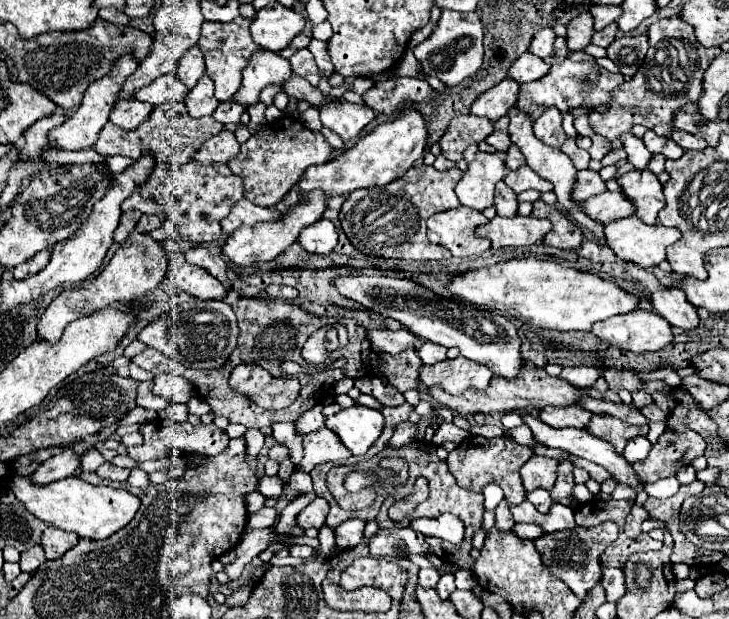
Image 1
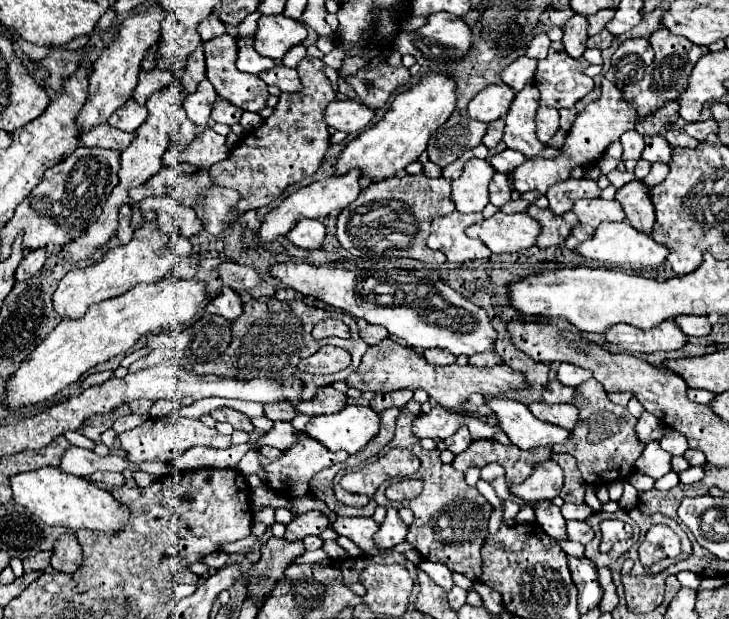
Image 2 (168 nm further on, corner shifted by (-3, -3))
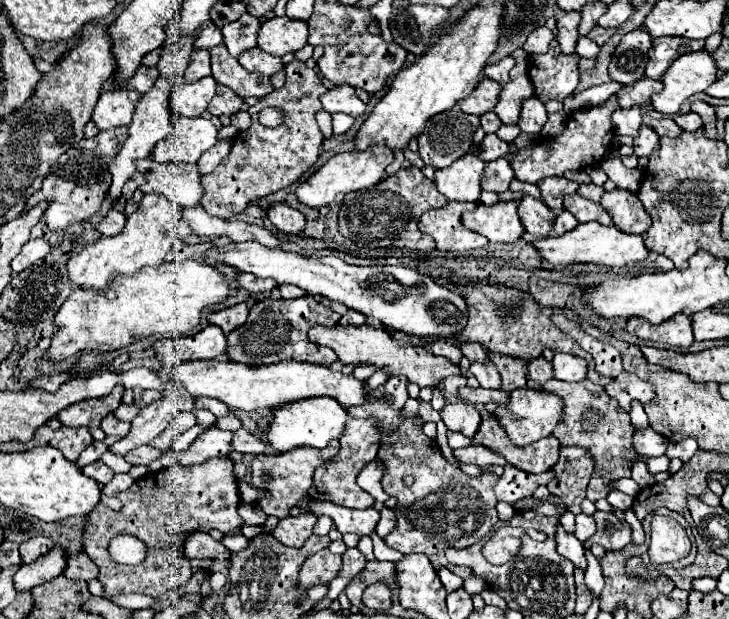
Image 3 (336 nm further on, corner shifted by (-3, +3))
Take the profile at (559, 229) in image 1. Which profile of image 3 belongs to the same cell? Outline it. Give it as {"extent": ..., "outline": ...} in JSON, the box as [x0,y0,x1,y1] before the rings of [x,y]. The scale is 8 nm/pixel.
{"extent":[518,195,556,239],"outline":[[[524,195],[520,199],[518,215],[520,215],[520,221],[522,221],[526,233],[530,233],[536,239],[542,239],[542,237],[550,235],[552,221],[556,217],[542,201],[538,201],[530,195]]]}

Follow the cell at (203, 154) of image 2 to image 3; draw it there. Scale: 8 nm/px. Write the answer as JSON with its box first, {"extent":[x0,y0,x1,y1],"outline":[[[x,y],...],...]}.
{"extent":[150,115,216,163],"outline":[[[178,115],[174,119],[174,131],[168,137],[164,137],[160,143],[156,143],[156,149],[150,159],[156,163],[196,163],[200,155],[214,145],[216,145],[216,127],[212,121],[204,117]]]}

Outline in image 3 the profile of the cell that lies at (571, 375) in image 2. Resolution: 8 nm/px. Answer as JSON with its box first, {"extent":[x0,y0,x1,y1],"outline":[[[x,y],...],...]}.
{"extent":[552,351,586,381],"outline":[[[556,351],[552,367],[554,367],[554,379],[560,381],[582,381],[586,377],[586,361],[576,355]]]}

